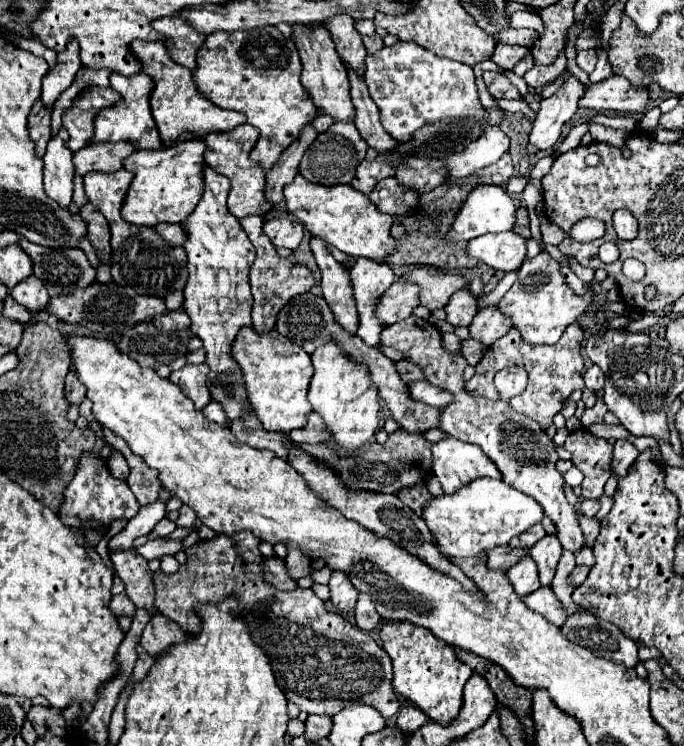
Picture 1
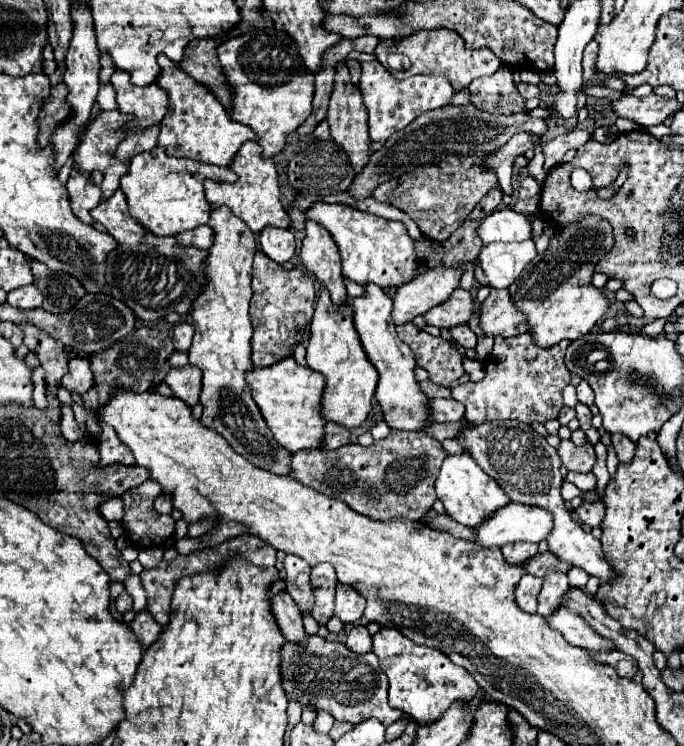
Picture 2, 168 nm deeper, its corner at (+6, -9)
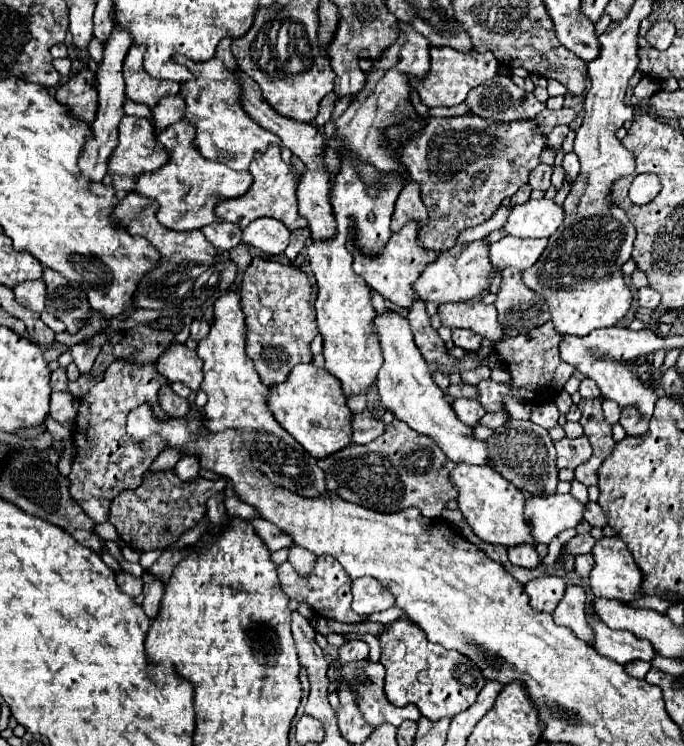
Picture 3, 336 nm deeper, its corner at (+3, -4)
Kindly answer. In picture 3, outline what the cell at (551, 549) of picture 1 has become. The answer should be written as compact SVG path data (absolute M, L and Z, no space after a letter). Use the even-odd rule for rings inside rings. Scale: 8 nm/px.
M569 585L557 609L553 611L553 619L557 625L569 627L577 639L593 645L595 635L585 617L585 591L577 585Z

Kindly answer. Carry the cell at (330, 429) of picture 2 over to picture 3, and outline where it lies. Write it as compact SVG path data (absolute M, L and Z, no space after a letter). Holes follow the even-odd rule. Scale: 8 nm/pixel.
M363 411L359 415L355 415L353 419L353 443L369 443L373 439L377 439L381 433L385 431L385 425L381 419L373 417L371 411Z

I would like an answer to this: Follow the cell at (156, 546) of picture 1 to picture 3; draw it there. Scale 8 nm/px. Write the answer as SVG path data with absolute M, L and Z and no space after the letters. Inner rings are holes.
M251 519L257 535L263 539L263 543L269 547L269 551L279 551L283 547L293 547L293 539L289 537L289 533L283 533L281 529L277 529L273 523L265 521L265 519Z

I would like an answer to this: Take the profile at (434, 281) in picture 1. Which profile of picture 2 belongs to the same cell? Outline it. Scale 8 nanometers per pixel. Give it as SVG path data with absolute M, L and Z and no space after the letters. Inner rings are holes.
M456 288L454 294L446 302L430 308L424 314L424 320L426 324L438 326L438 328L452 328L458 324L466 324L472 310L474 310L474 304L472 304L470 292Z

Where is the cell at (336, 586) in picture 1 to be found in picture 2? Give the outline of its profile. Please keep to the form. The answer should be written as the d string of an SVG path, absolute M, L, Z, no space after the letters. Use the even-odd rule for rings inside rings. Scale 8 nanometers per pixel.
M346 584L336 586L336 610L334 610L334 614L344 624L352 624L352 622L360 620L364 606L366 606L366 600L354 588L350 588Z

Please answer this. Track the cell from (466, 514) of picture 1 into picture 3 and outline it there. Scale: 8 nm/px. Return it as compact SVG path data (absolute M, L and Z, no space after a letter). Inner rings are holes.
M571 493L529 497L525 503L525 519L531 527L533 537L539 543L549 545L561 531L577 527L583 521L585 505L579 503Z

